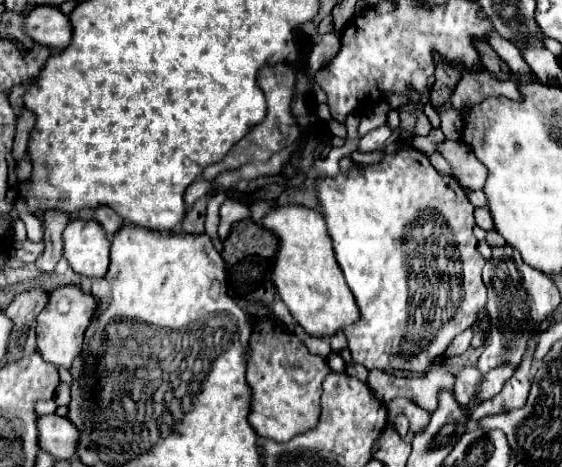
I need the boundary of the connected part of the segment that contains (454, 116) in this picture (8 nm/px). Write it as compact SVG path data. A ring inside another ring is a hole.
M449 110L441 114L441 130L449 140L459 140L461 138L461 112L459 110Z

